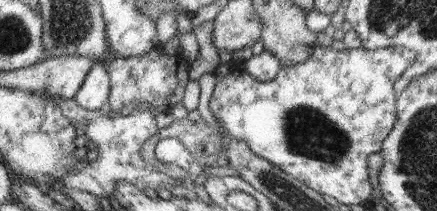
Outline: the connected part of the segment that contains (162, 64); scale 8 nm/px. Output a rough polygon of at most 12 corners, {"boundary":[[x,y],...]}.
{"boundary":[[155,49],[108,63],[108,107],[170,112],[184,61]]}

